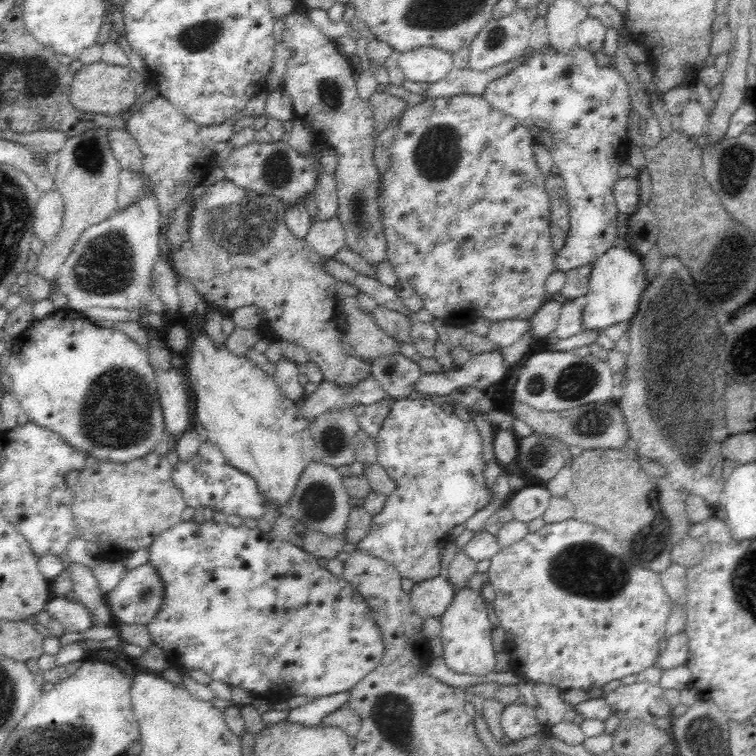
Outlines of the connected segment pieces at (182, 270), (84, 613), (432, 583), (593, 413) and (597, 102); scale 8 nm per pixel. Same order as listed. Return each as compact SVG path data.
M228 179L208 185L205 187L204 193L193 202L192 212L190 212L191 220L189 221L188 244L180 244L178 248L170 250L168 254L169 259L179 276L187 276L192 281L192 284L195 284L196 290L207 300L209 307L212 306L221 309L226 308L226 310L235 310L236 308L240 308L240 306L256 304L256 306L264 308L267 319L264 322L264 325L260 327L262 336L269 335L272 339L277 338L279 341L287 340L298 346L302 346L302 348L305 348L308 351L310 360L318 364L318 367L322 369L322 373L324 373L323 380L337 384L347 391L350 387L353 387L356 383L359 383L361 380L364 380L371 375L371 363L366 360L361 360L353 355L353 353L347 352L346 349L344 349L345 338L340 332L338 332L339 329L336 321L336 308L339 301L334 286L336 286L337 280L327 272L327 269L325 268L325 264L329 259L320 256L305 239L296 239L296 237L292 235L292 232L290 232L288 225L286 225L285 222L286 211L285 204L278 197L257 194L257 192L253 192L252 190L236 186L236 184Z
M72 596L52 597L45 610L62 623L65 633L86 633L93 627L91 613Z
M441 574L436 578L416 583L409 596L416 615L425 619L442 617L452 603L455 592L446 576Z
M512 400L513 418L519 418L528 426L531 426L532 432L542 433L554 439L557 443L569 446L579 446L581 449L593 448L618 448L625 446L628 440L629 432L626 421L622 416L619 406L613 401L598 401L582 406L575 406L568 410L559 411L539 411L533 409L530 405L523 402Z
M551 44L544 46L542 50L534 50L528 46L520 57L522 60L520 64L516 64L516 68L512 68L504 76L490 80L482 96L490 106L512 116L528 128L533 142L542 144L553 155L555 172L562 177L567 192L570 218L569 234L564 246L555 254L555 265L556 270L571 271L573 268L594 264L600 256L614 247L619 208L613 188L621 177L620 166L627 161L632 146L627 137L635 105L630 97L630 86L615 65L600 66L594 52L577 44L568 52L556 52Z

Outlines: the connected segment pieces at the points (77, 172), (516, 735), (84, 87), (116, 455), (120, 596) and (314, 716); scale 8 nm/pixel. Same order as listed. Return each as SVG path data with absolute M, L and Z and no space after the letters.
M96 128L76 137L68 137L62 150L55 155L55 186L65 206L64 226L56 238L44 244L33 271L51 282L56 279L82 232L94 224L101 224L117 210L117 188L122 168L110 147L108 132L110 129Z
M523 704L506 706L500 719L504 734L513 742L545 731L537 719L536 708Z
M101 60L82 65L73 74L69 101L78 112L118 117L120 112L127 111L137 101L136 86L129 66L108 64Z
M68 308L33 323L16 336L12 344L7 374L10 393L19 402L19 409L28 414L34 424L54 431L70 446L99 461L127 463L152 452L156 445L167 441L163 408L159 401L157 380L149 353L115 328L100 328Z
M148 562L124 574L116 588L105 595L105 602L108 603L117 622L148 626L158 618L158 612L164 608L164 596L166 596L166 585L162 581L158 569Z
M338 693L326 698L316 698L310 700L309 703L288 709L289 716L285 719L286 723L294 723L304 727L315 727L322 724L326 716L330 716L332 712L340 710L347 706L350 700L349 693Z

